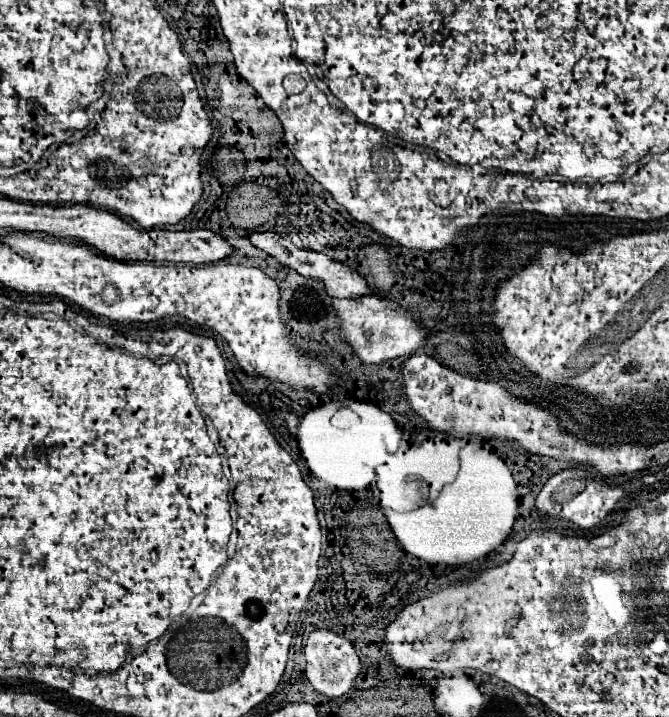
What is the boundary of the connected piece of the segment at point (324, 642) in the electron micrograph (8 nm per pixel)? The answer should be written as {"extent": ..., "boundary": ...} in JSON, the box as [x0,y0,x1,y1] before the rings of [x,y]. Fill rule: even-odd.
{"extent":[306,629,362,699],"boundary":[[[318,629],[314,631],[306,641],[306,676],[307,679],[316,687],[318,693],[324,693],[330,699],[342,697],[348,693],[354,685],[354,679],[358,677],[362,663],[358,659],[358,653],[350,641],[346,641],[342,635],[328,631],[328,629]]]}

